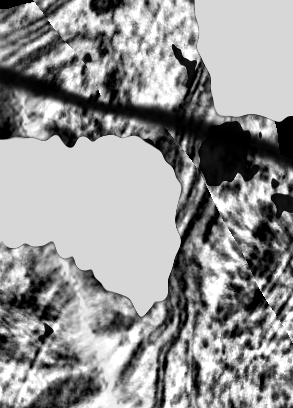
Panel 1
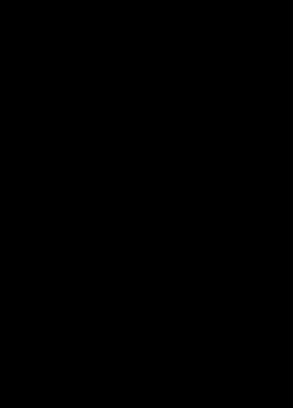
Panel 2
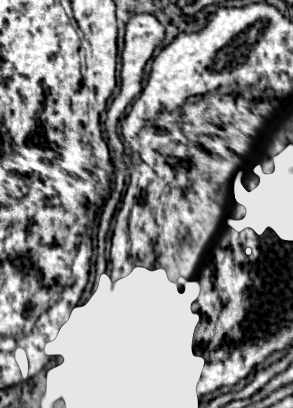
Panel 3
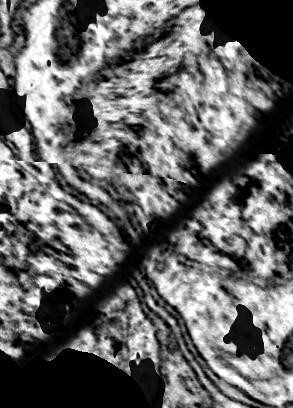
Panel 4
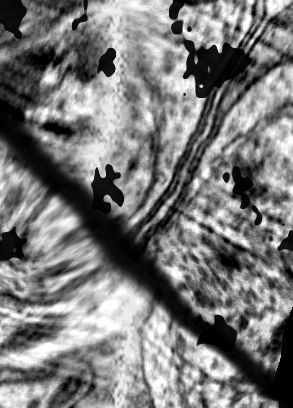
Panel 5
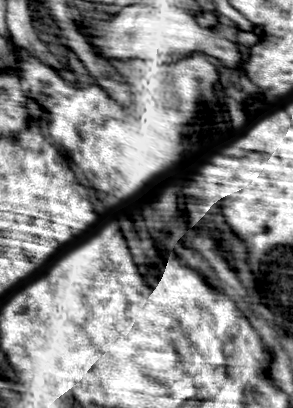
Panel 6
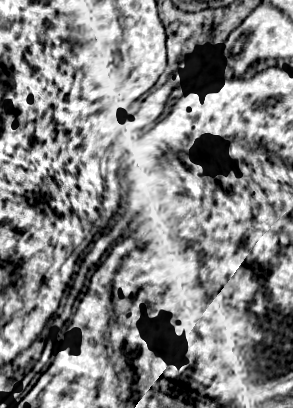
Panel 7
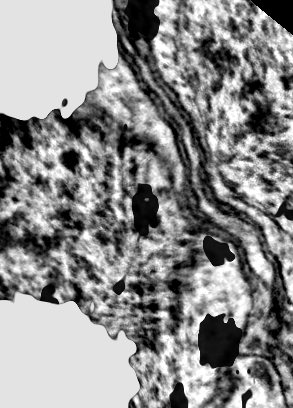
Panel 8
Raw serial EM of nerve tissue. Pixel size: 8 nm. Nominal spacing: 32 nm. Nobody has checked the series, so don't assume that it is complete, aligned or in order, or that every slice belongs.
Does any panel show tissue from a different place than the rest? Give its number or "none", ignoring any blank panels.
6

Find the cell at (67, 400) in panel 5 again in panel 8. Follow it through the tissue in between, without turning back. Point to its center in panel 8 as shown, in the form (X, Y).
(258, 396)

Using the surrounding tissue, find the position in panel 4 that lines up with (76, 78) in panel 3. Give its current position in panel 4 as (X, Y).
(14, 174)

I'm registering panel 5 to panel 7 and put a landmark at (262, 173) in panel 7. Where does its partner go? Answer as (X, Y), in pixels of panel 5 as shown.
(14, 279)

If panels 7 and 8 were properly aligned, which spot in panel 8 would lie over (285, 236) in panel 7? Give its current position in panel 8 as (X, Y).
(64, 283)

